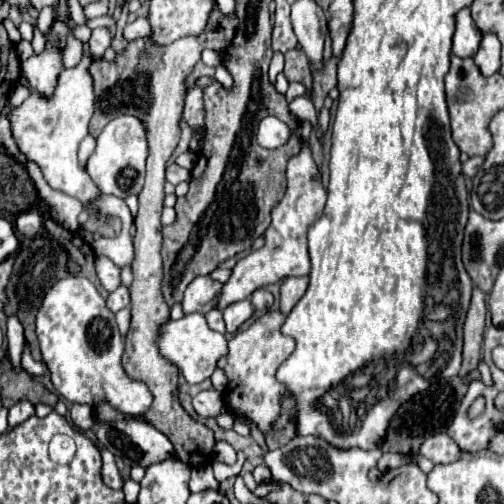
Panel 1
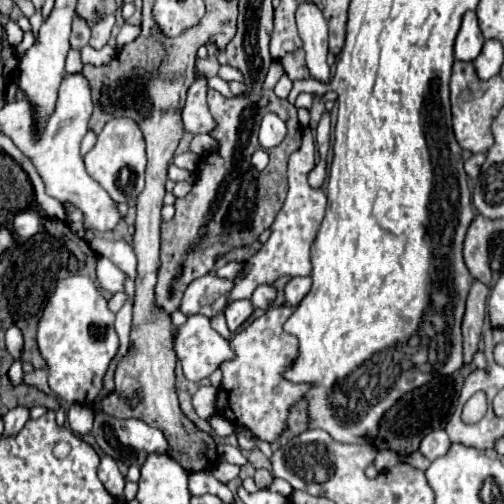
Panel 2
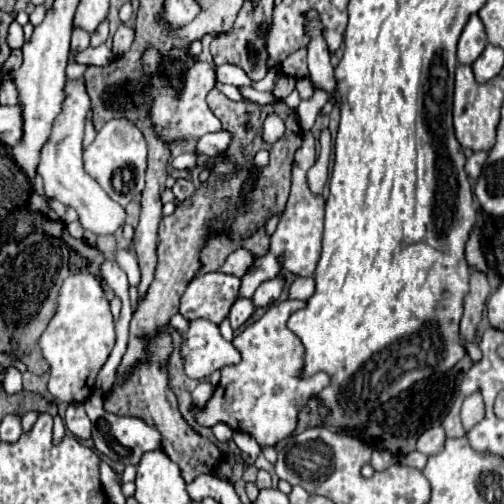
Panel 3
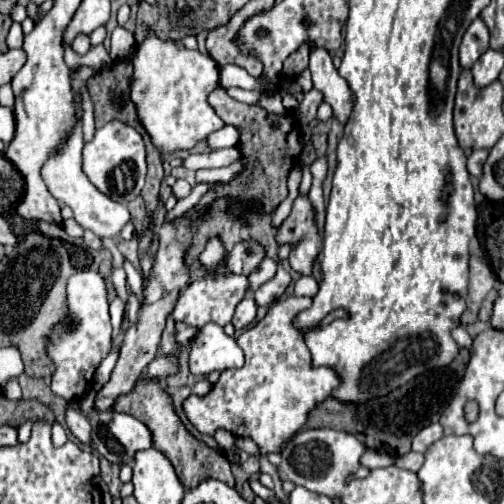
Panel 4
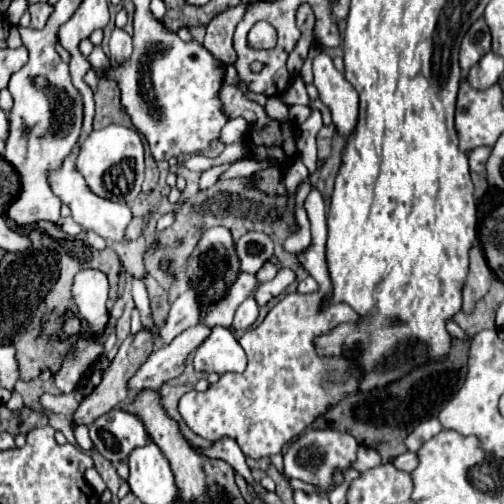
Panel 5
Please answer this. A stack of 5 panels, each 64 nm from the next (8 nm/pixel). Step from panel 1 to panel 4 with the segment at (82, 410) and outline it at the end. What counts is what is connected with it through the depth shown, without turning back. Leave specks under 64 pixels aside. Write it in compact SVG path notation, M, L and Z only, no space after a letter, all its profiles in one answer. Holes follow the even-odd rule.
M68 406L66 410L66 424L68 430L84 444L90 444L90 422L88 418L82 414L82 410L78 406Z

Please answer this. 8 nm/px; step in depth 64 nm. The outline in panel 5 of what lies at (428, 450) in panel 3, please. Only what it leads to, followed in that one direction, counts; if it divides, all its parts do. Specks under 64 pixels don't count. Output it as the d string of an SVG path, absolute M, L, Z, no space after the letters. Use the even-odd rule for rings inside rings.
M430 418L430 420L422 422L422 424L416 426L416 428L410 432L410 436L406 438L408 450L416 452L424 442L428 442L430 438L434 438L440 430L442 430L442 424L440 424L436 418Z

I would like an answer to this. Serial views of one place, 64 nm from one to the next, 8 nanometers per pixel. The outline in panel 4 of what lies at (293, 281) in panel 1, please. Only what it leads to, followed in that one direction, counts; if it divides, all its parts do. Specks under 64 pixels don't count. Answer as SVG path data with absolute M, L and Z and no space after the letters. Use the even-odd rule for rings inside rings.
M302 276L296 284L294 284L294 296L314 296L318 288L318 282L312 276Z

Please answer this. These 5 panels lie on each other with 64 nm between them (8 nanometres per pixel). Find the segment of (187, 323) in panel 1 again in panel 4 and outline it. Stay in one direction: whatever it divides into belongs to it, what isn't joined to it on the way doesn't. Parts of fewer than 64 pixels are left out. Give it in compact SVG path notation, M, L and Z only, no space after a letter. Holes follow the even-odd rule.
M218 324L200 326L198 334L188 344L188 350L188 366L192 376L208 376L214 370L222 372L244 364L244 352Z

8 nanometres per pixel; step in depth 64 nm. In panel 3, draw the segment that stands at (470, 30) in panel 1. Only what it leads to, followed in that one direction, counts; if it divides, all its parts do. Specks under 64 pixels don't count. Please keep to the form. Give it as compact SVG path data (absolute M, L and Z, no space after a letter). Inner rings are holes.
M476 14L468 18L468 24L462 30L462 36L458 40L458 64L472 64L488 44L484 24Z

